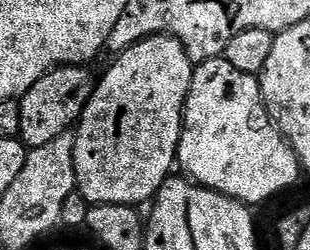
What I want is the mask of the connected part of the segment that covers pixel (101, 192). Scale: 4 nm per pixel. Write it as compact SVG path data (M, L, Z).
M146 36L144 40L138 40L136 44L125 49L116 57L117 60L105 72L105 77L96 81L93 97L87 102L87 106L81 112L81 118L75 128L77 141L75 142L75 174L77 175L76 191L86 200L86 205L94 204L128 204L141 206L141 203L152 201L157 191L170 179L172 168L177 164L177 147L181 141L181 126L185 119L185 99L191 86L194 63L190 60L187 50L173 36Z

